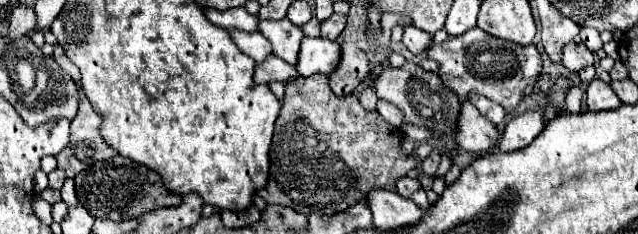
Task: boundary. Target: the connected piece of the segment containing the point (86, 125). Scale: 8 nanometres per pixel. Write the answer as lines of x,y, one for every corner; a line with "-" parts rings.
80,87
78,101
78,115
70,123
70,145
56,155
58,169
62,169
68,179
74,179
74,175
84,171
92,163
106,161
116,155
116,151
100,137
100,115
94,113

